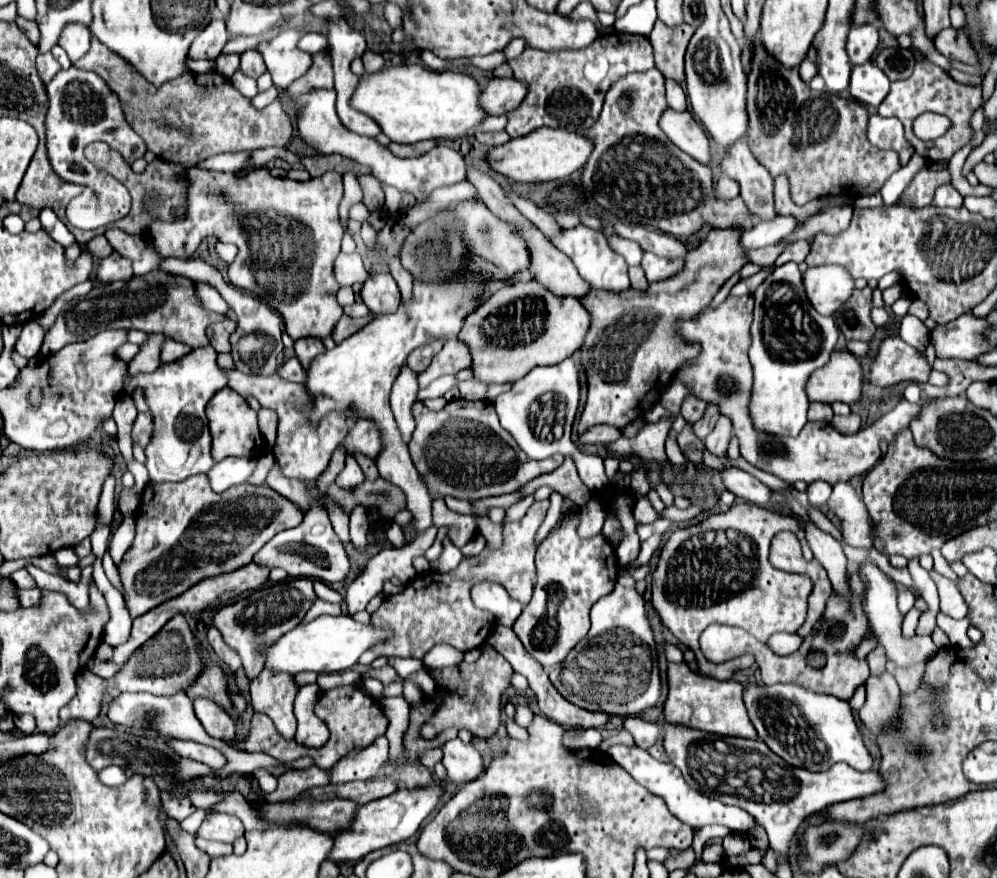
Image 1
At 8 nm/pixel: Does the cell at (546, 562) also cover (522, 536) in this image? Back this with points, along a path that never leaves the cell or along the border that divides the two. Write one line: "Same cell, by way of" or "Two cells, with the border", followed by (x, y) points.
Two cells, with the border (524, 605), (527, 605), (531, 601), (534, 592), (534, 587), (536, 584), (536, 564), (534, 563), (534, 559), (536, 558), (537, 546)

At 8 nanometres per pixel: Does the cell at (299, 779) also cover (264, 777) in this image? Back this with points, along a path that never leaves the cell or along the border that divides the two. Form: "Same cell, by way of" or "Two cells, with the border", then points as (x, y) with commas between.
Two cells, with the border (255, 774), (257, 782), (259, 782), (259, 788), (267, 794), (277, 789), (277, 774)

